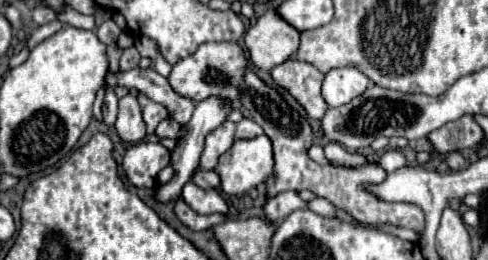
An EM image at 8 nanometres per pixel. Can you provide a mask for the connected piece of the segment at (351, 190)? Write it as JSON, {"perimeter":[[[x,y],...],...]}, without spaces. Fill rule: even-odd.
{"perimeter":[[[205,42],[195,50],[195,54],[177,62],[167,80],[177,94],[191,98],[195,102],[201,102],[209,96],[229,98],[233,102],[233,108],[241,110],[245,118],[253,118],[265,130],[265,134],[273,142],[273,152],[275,152],[275,172],[273,178],[267,180],[269,196],[277,196],[287,190],[311,190],[315,196],[325,198],[333,206],[351,214],[353,220],[357,220],[363,226],[381,226],[389,222],[393,226],[423,232],[425,216],[417,206],[385,202],[361,190],[365,182],[381,182],[381,178],[385,178],[387,172],[379,164],[365,164],[359,168],[335,168],[335,166],[321,166],[307,156],[307,148],[313,144],[311,126],[297,112],[289,110],[289,106],[283,102],[281,94],[275,88],[265,86],[253,72],[249,74],[245,52],[239,44]]]}

